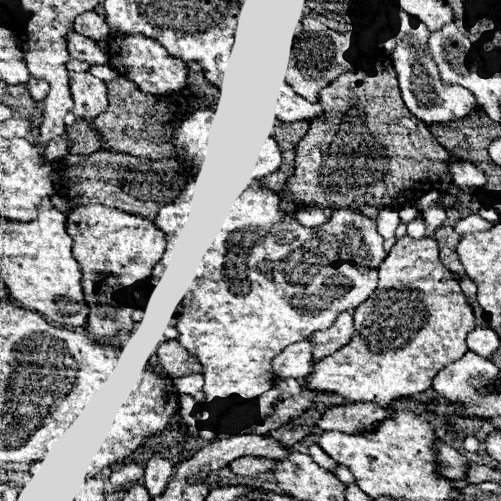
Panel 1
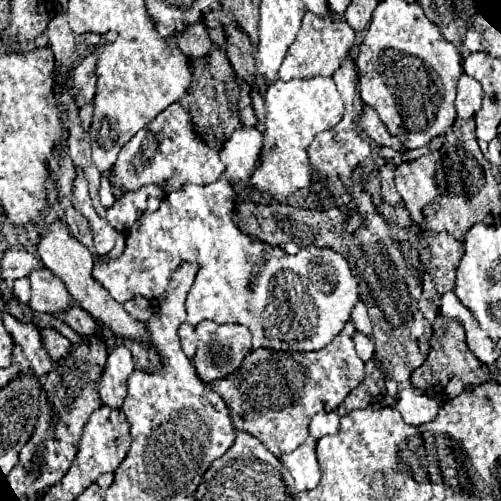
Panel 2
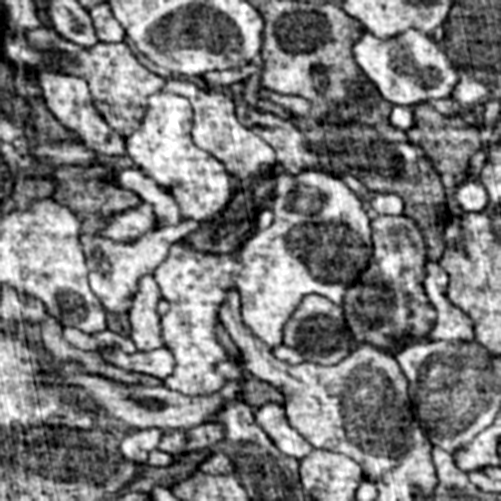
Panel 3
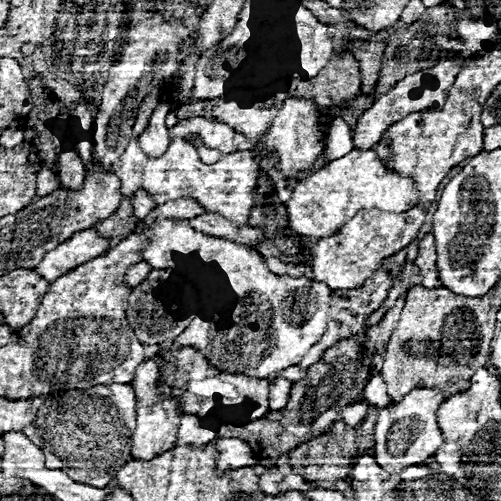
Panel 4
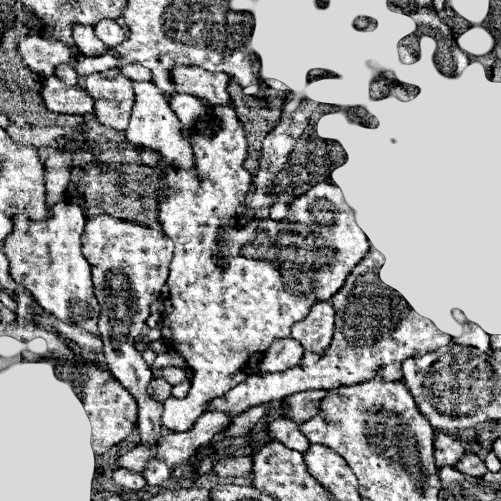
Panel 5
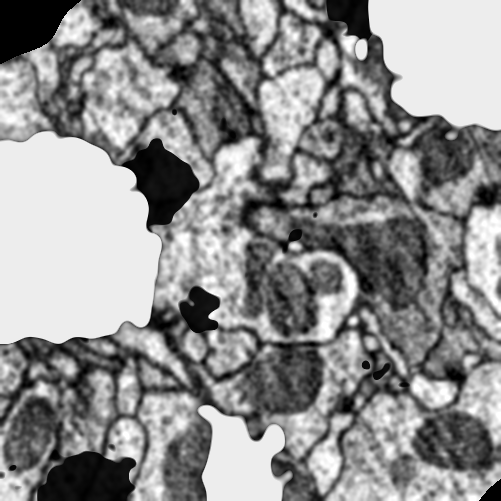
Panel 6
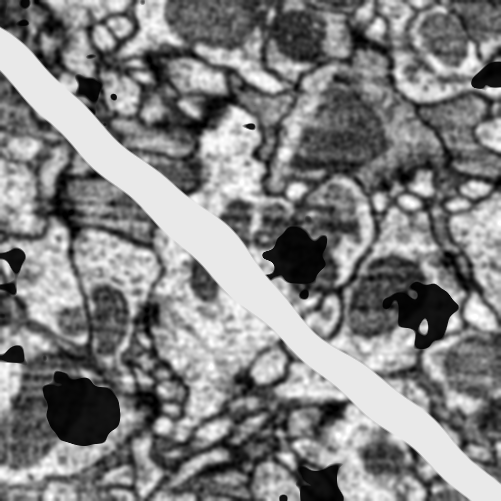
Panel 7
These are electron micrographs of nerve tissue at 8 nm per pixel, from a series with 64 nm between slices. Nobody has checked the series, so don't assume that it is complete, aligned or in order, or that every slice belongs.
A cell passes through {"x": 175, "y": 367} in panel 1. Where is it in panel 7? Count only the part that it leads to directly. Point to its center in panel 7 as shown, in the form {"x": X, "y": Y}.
{"x": 148, "y": 362}

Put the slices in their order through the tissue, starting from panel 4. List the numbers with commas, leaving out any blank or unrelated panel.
4, 3, 2, 6, 5, 7, 1

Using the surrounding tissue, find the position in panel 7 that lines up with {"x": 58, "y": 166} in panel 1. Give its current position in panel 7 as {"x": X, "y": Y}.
{"x": 64, "y": 189}

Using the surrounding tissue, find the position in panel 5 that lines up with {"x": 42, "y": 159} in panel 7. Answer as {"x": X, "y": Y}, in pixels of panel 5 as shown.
{"x": 55, "y": 144}

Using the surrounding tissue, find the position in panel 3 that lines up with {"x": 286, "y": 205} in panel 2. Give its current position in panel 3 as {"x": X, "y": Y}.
{"x": 232, "y": 196}

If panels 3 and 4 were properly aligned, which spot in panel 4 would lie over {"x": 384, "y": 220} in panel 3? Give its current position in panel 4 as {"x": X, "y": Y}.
{"x": 263, "y": 387}

